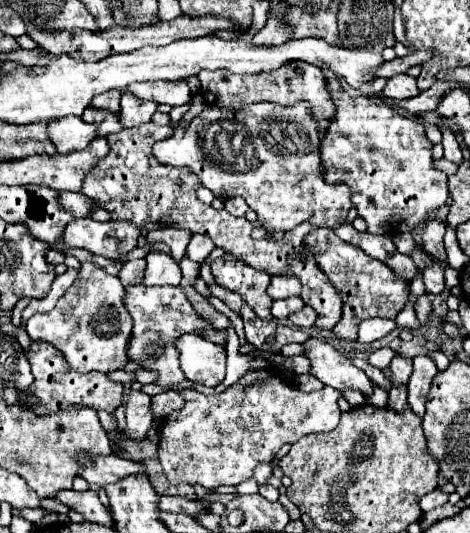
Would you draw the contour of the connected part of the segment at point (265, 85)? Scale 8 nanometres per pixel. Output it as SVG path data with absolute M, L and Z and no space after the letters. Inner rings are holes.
M288 61L280 69L252 73L252 75L230 75L226 71L200 71L198 79L202 83L202 97L208 105L214 107L244 107L250 103L276 103L276 105L298 105L308 103L312 119L318 123L318 129L324 133L334 117L334 101L326 87L326 77L320 67L314 67L304 61Z

